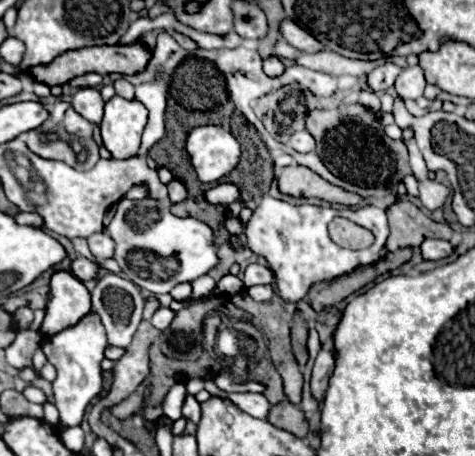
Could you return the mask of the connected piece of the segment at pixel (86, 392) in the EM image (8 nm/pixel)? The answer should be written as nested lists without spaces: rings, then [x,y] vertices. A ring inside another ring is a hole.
[[[91,311],[87,313],[77,325],[63,329],[61,333],[47,337],[43,341],[43,351],[47,355],[47,361],[57,367],[57,379],[53,381],[53,403],[61,413],[61,425],[63,427],[75,427],[83,421],[86,407],[95,399],[103,389],[103,351],[107,347],[105,329],[101,325],[101,319]]]

